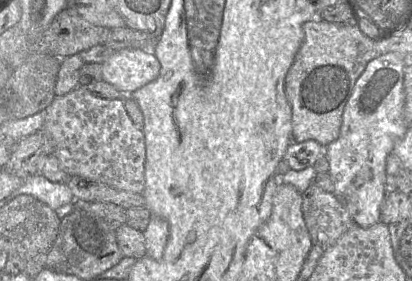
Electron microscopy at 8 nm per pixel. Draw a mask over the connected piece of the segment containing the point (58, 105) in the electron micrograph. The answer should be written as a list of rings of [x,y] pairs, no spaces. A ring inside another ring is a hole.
[[[78,86],[63,96],[55,97],[45,110],[46,117],[41,130],[53,141],[53,155],[69,177],[88,178],[132,193],[141,194],[144,192],[145,136],[142,130],[136,128],[127,114],[123,97],[104,99],[93,95],[85,86]]]

